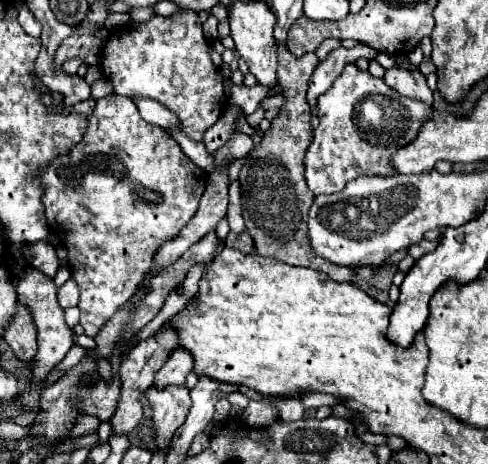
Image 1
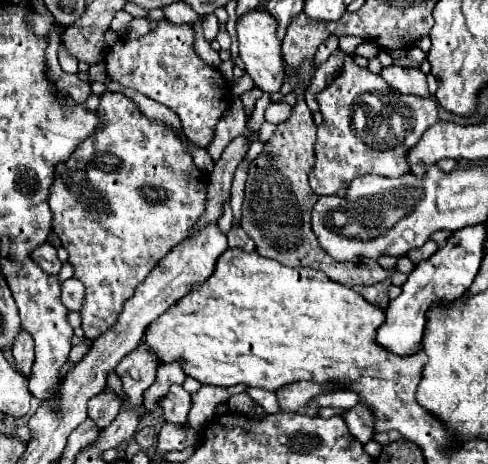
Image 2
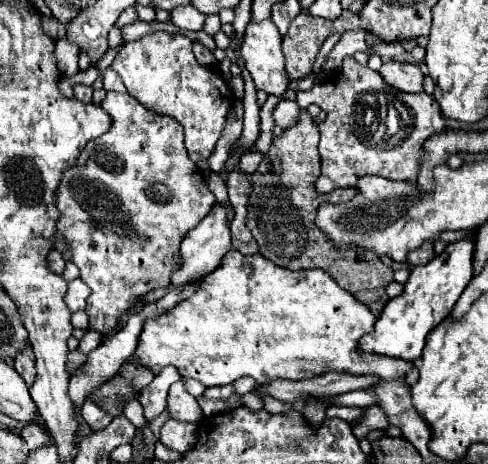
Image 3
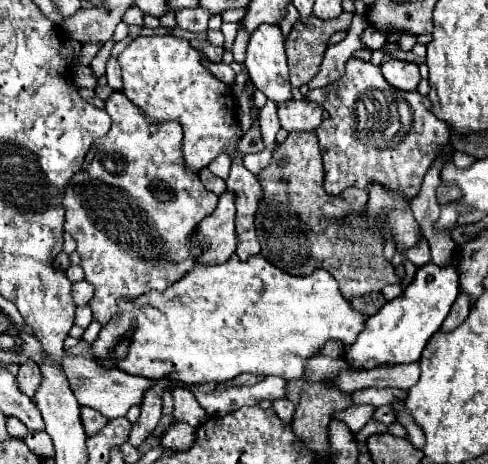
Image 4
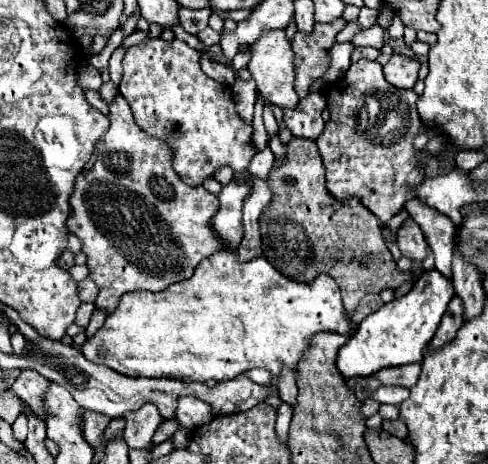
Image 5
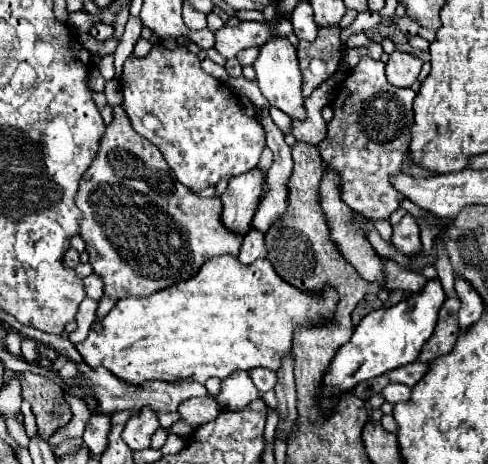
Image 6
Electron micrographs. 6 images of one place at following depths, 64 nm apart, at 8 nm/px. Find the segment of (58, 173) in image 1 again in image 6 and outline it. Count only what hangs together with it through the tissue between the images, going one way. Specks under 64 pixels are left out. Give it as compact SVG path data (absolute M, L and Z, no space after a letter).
M118 104L112 110L114 118L102 136L98 154L94 156L88 172L82 176L76 194L76 206L82 212L80 236L86 242L86 252L90 254L88 262L92 264L94 274L104 282L104 296L112 300L120 300L124 296L150 296L162 288L196 276L198 268L214 256L238 256L242 236L228 232L222 226L220 200L216 196L202 198L180 184L172 168L168 168L162 152L132 128L124 106Z

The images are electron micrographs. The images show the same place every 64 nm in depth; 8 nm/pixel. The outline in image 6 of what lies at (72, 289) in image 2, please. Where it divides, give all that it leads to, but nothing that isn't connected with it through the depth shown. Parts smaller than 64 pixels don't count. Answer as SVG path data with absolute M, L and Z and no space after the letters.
M90 274L88 278L84 278L84 292L86 292L88 298L100 300L102 298L102 288L104 288L104 284L102 284L102 280L98 276Z

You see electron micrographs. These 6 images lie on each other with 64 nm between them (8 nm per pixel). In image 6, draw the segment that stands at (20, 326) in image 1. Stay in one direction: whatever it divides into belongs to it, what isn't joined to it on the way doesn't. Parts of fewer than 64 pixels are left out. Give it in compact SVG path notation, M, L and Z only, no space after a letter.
M24 372L20 376L22 398L32 404L32 412L36 416L38 432L44 440L48 440L58 428L70 422L72 412L62 398L62 388L52 380Z

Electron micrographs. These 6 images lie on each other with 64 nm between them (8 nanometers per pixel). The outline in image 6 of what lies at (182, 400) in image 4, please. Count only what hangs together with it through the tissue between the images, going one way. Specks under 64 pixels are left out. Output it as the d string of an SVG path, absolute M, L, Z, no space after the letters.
M204 396L204 398L192 398L192 400L184 400L184 404L180 404L178 408L180 420L190 424L192 428L198 428L202 424L208 424L210 420L214 420L220 410L214 398Z

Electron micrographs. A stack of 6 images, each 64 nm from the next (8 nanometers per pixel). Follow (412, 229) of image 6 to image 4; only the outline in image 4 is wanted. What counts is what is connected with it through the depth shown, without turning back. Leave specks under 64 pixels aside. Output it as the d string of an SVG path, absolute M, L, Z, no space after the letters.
M422 238L420 244L416 244L416 248L410 248L406 252L406 258L416 264L416 266L424 266L430 262L430 246L428 246L428 240Z

